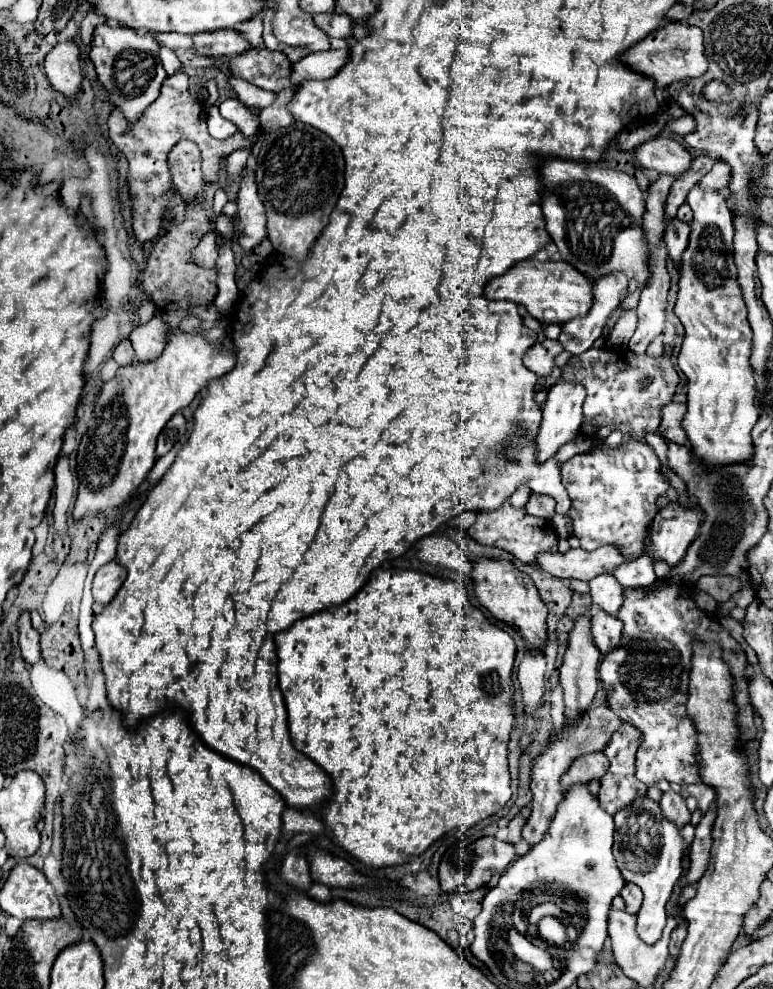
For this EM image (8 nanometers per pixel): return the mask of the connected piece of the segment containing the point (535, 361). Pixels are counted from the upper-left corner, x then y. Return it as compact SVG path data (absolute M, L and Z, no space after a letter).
M546 339L542 343L536 343L532 345L526 355L524 355L524 365L534 371L536 375L544 377L544 375L550 375L552 369L554 369L554 359L562 353L562 345L558 345L558 341L552 341L552 339Z

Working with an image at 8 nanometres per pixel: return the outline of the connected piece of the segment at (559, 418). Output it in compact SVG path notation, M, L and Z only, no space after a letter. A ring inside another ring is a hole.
M558 381L550 387L542 407L542 425L538 433L536 461L550 459L564 443L568 443L580 429L582 405L586 389L570 381Z

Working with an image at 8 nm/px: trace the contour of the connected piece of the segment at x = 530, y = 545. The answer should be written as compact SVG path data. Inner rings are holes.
M504 503L496 511L482 511L476 515L474 525L470 527L470 537L478 543L494 545L500 549L510 551L516 559L524 563L534 563L534 557L538 553L556 553L558 551L558 539L554 535L554 529L550 529L550 523L546 519L530 515L526 509L514 509L510 503Z

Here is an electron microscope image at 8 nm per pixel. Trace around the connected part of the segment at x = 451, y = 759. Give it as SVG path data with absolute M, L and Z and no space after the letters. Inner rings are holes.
M374 569L374 573L370 575L368 583L358 591L358 595L354 595L350 601L338 605L338 607L330 607L330 609L324 609L324 611L318 611L310 617L304 617L300 621L296 621L290 631L282 631L276 635L276 645L278 645L278 681L280 681L280 689L282 689L282 695L284 695L284 703L286 703L286 709L288 709L288 727L290 727L290 735L292 735L292 743L298 751L302 751L304 755L308 755L312 761L316 761L332 779L334 783L334 797L322 807L322 817L324 817L324 823L326 827L332 831L332 837L336 843L340 843L350 855L354 855L358 861L366 863L366 865L372 865L372 867L384 867L384 865L402 865L406 863L410 857L414 855L420 855L424 853L438 837L442 837L446 831L454 829L454 827L472 827L476 825L478 821L482 821L484 817L488 815L494 815L496 811L500 811L512 791L510 791L510 773L508 773L508 743L510 743L510 733L512 733L512 727L514 727L514 683L512 683L512 667L514 667L514 655L516 655L516 645L514 645L514 639L504 631L500 629L498 625L490 623L486 619L486 615L476 609L470 601L468 601L468 595L466 591L452 579L440 579L440 577L432 577L432 575L426 575L426 573L420 573L420 571L410 571L410 569Z

